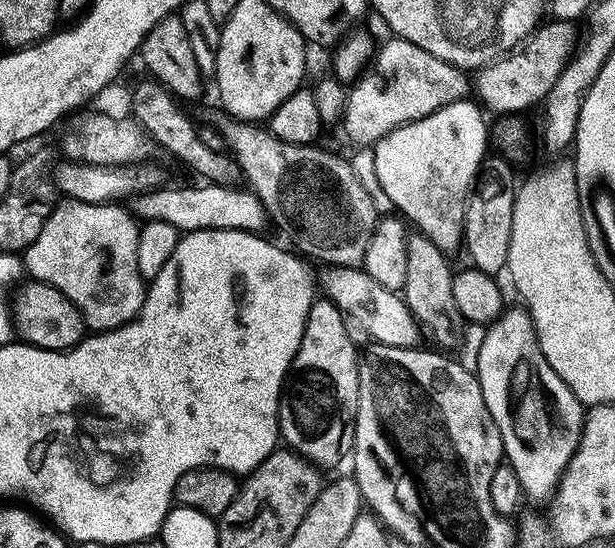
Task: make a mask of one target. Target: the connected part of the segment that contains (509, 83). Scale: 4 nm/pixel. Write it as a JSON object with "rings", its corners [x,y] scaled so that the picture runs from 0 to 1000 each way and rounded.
{"rings":[[[896,35],[878,44],[844,86],[774,131],[772,159],[782,164],[784,184],[810,212],[844,210],[860,195],[881,190],[937,95],[940,57],[933,36]]]}

